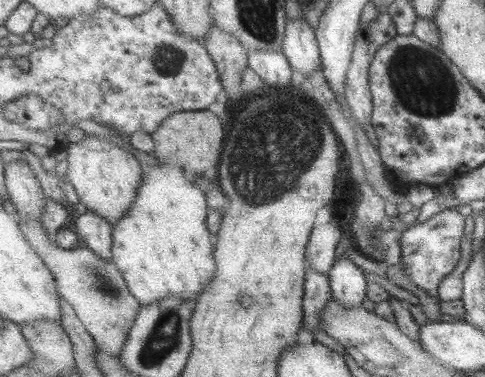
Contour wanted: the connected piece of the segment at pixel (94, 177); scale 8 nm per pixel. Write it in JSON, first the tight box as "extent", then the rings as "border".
{"extent":[68,134,146,226],"border":[[[87,134],[79,143],[68,148],[71,167],[68,180],[78,189],[77,199],[91,212],[100,214],[114,226],[134,209],[145,183],[146,167],[135,155],[107,139]]]}

